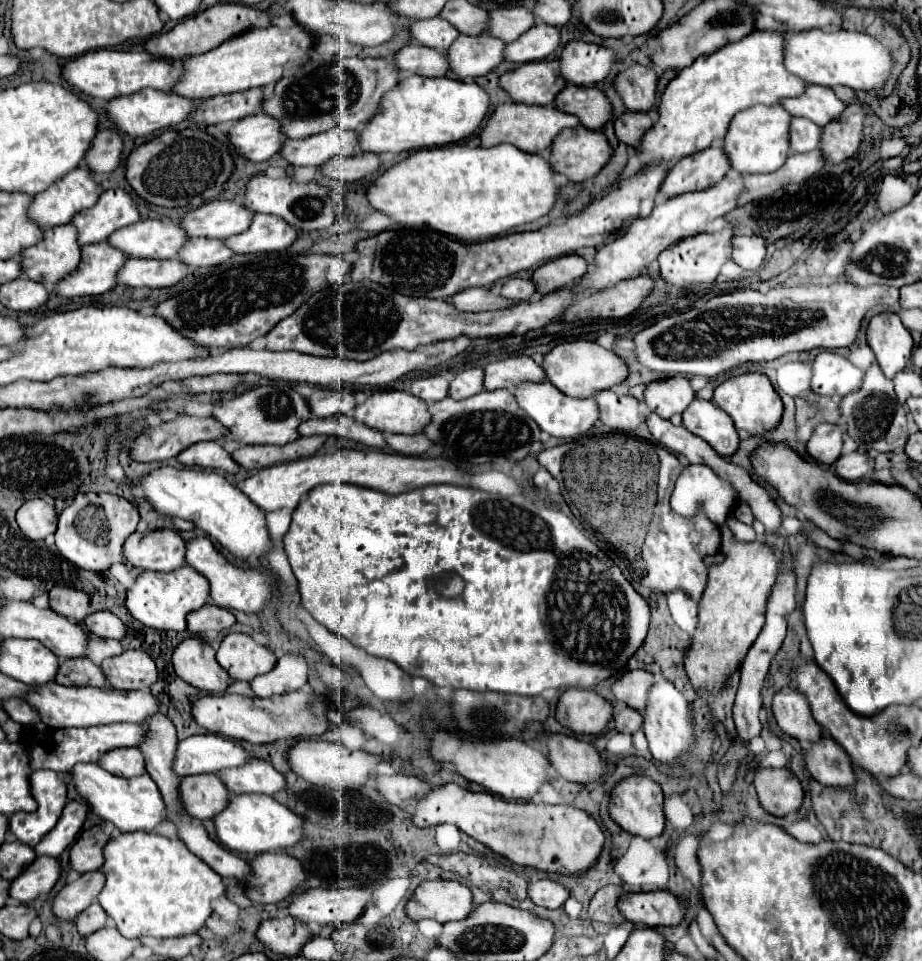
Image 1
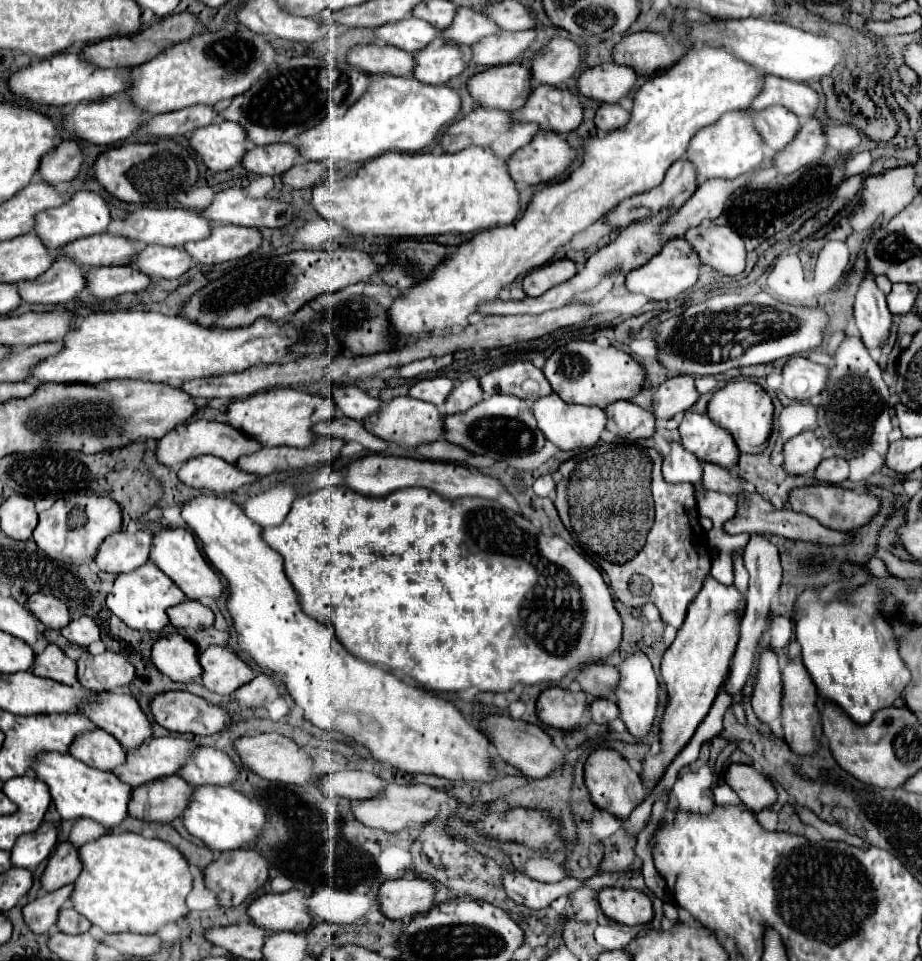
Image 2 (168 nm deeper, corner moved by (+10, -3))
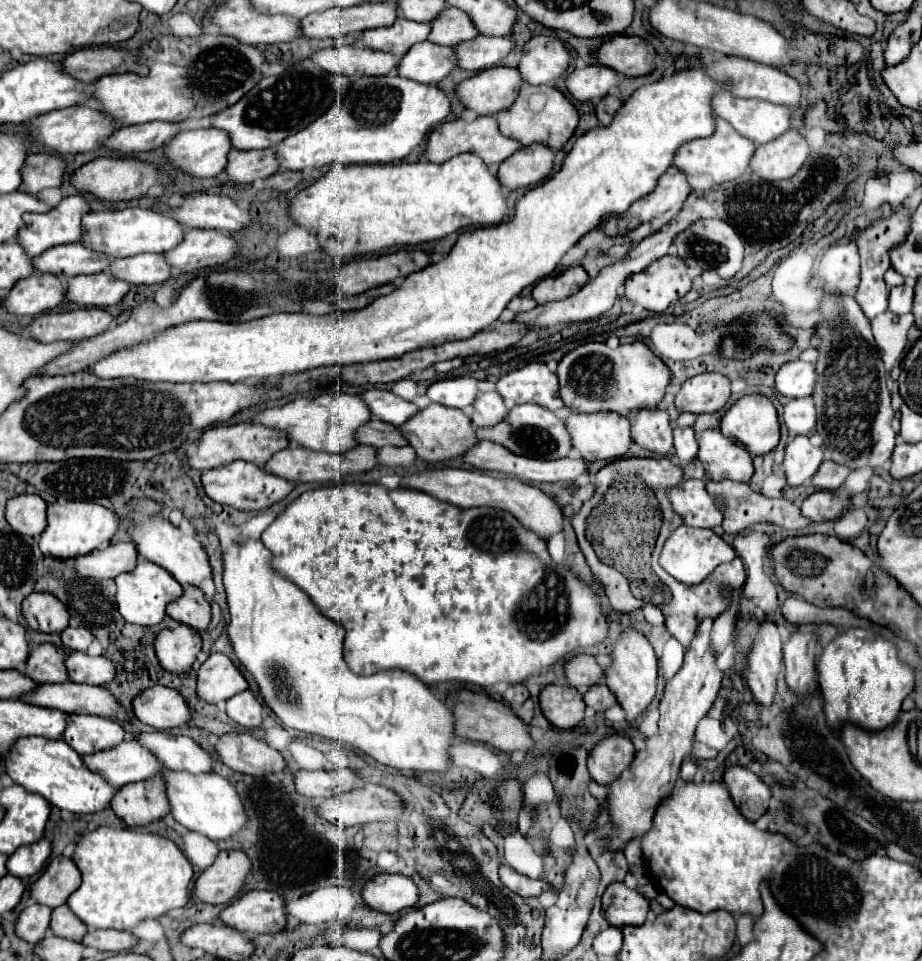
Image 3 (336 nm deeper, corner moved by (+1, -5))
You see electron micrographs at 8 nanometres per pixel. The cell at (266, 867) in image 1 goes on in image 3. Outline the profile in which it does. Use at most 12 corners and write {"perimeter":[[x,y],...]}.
{"perimeter":[[222,851],[196,879],[194,901],[232,903],[252,871],[244,851]]}

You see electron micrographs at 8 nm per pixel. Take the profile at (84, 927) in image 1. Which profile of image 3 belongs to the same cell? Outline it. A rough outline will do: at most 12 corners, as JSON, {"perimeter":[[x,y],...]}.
{"perimeter":[[68,905],[54,909],[50,929],[82,941],[88,927]]}

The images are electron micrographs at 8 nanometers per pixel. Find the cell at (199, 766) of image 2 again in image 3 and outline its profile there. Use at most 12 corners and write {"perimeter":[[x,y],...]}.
{"perimeter":[[138,735],[166,769],[212,773],[216,759],[190,737]]}

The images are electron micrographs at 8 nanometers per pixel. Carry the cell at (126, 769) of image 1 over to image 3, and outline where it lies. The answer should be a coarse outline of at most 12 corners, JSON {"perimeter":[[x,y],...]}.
{"perimeter":[[70,715],[64,741],[84,757],[116,747],[124,729],[110,719]]}

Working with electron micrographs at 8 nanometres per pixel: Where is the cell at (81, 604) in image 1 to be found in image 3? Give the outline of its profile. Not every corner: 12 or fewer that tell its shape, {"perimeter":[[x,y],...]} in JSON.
{"perimeter":[[50,593],[28,595],[22,613],[30,629],[62,633],[68,609]]}

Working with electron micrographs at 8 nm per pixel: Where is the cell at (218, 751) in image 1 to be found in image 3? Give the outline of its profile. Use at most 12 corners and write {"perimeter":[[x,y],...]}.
{"perimeter":[[134,737],[82,759],[118,789],[164,767]]}

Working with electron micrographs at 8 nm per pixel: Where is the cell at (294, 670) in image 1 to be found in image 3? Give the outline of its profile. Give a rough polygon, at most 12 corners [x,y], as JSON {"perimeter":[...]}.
{"perimeter":[[250,689],[226,701],[226,713],[240,727],[262,725],[264,705]]}

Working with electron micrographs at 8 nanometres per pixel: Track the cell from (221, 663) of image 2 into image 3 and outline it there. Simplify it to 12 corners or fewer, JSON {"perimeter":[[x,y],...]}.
{"perimeter":[[224,653],[198,669],[196,693],[220,703],[248,689]]}

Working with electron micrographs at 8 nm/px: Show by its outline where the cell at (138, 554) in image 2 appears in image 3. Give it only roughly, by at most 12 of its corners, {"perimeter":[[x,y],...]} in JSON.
{"perimeter":[[134,541],[76,557],[82,577],[114,579],[138,561]]}

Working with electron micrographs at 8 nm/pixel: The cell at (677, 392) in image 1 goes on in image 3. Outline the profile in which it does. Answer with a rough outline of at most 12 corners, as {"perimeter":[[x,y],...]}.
{"perimeter":[[702,373],[682,383],[680,413],[714,413],[730,399],[730,379]]}

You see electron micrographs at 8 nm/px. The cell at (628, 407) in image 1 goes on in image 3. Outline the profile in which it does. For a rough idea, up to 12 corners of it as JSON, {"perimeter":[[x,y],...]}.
{"perimeter":[[666,411],[630,417],[632,441],[660,455],[672,451]]}

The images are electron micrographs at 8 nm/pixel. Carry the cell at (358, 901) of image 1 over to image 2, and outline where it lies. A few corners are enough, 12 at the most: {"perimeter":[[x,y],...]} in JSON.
{"perimeter":[[301,891],[255,897],[245,913],[267,931],[303,933]]}

